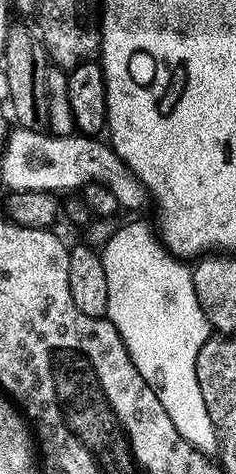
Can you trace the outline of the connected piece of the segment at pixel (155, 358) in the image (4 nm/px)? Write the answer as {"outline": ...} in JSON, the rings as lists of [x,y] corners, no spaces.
{"outline":[[[142,221],[119,224],[106,245],[100,249],[104,276],[108,279],[106,317],[116,327],[136,371],[140,371],[148,387],[152,387],[156,399],[160,399],[164,411],[168,411],[168,419],[172,419],[178,434],[199,453],[210,455],[218,448],[218,436],[212,427],[208,407],[204,407],[200,383],[196,383],[196,355],[200,355],[200,347],[204,347],[204,343],[212,335],[212,330],[196,299],[191,266],[185,260],[170,254],[164,248],[159,234],[151,229]]]}

